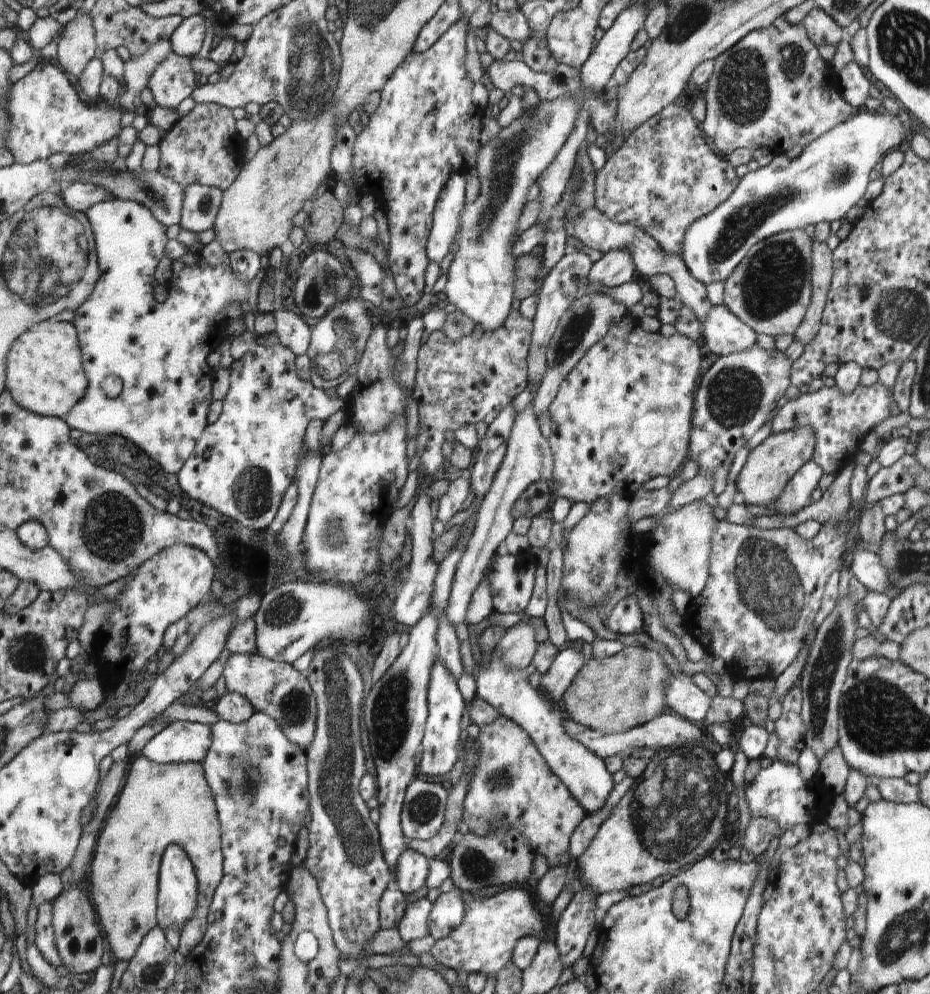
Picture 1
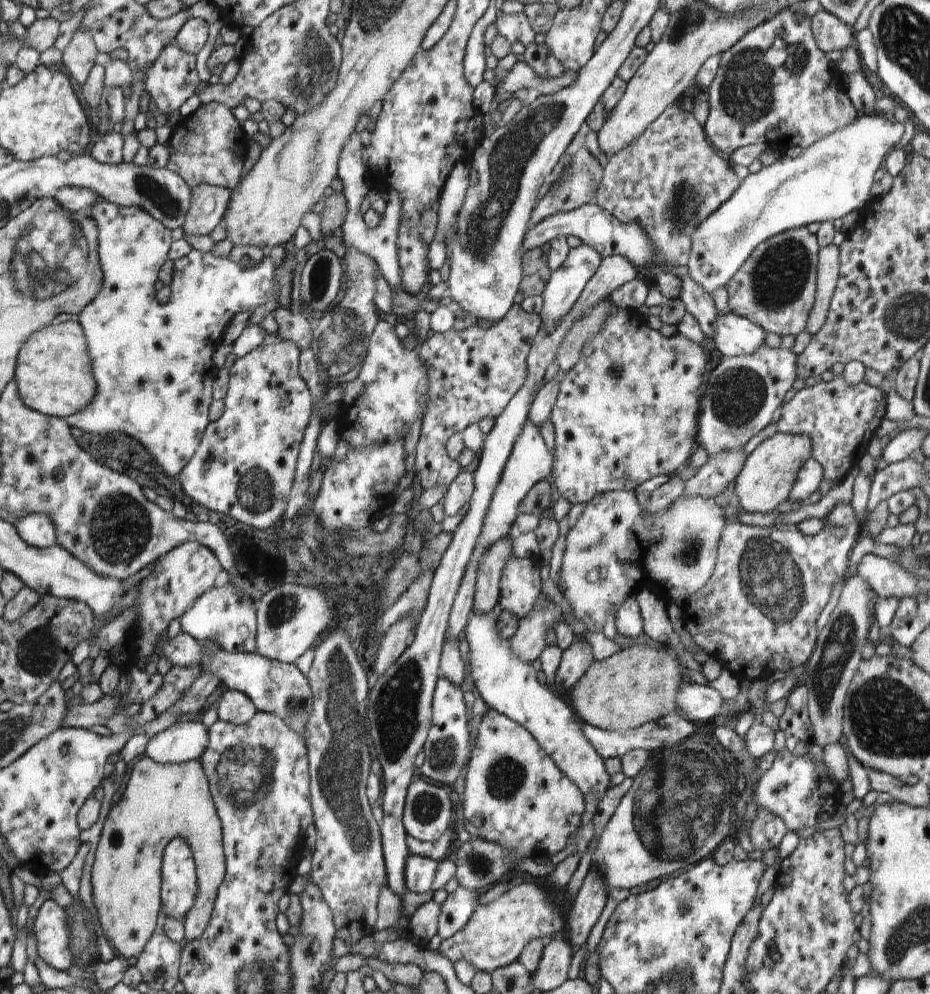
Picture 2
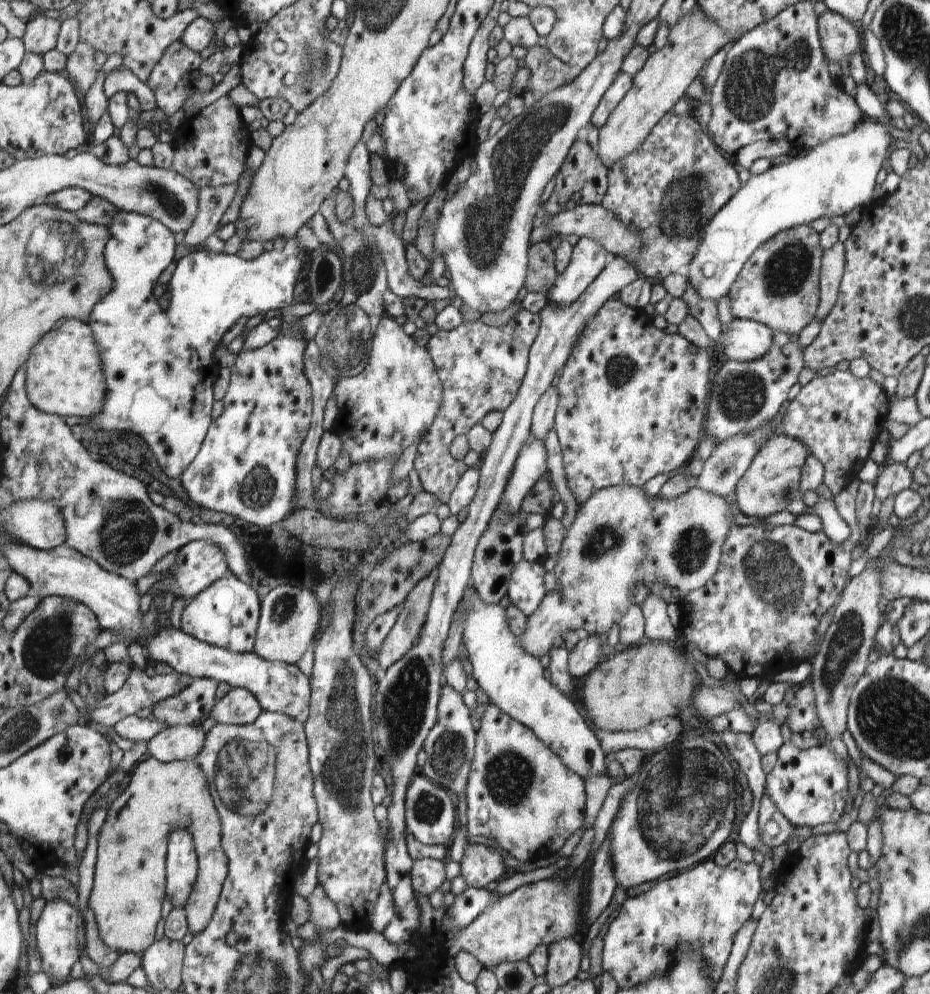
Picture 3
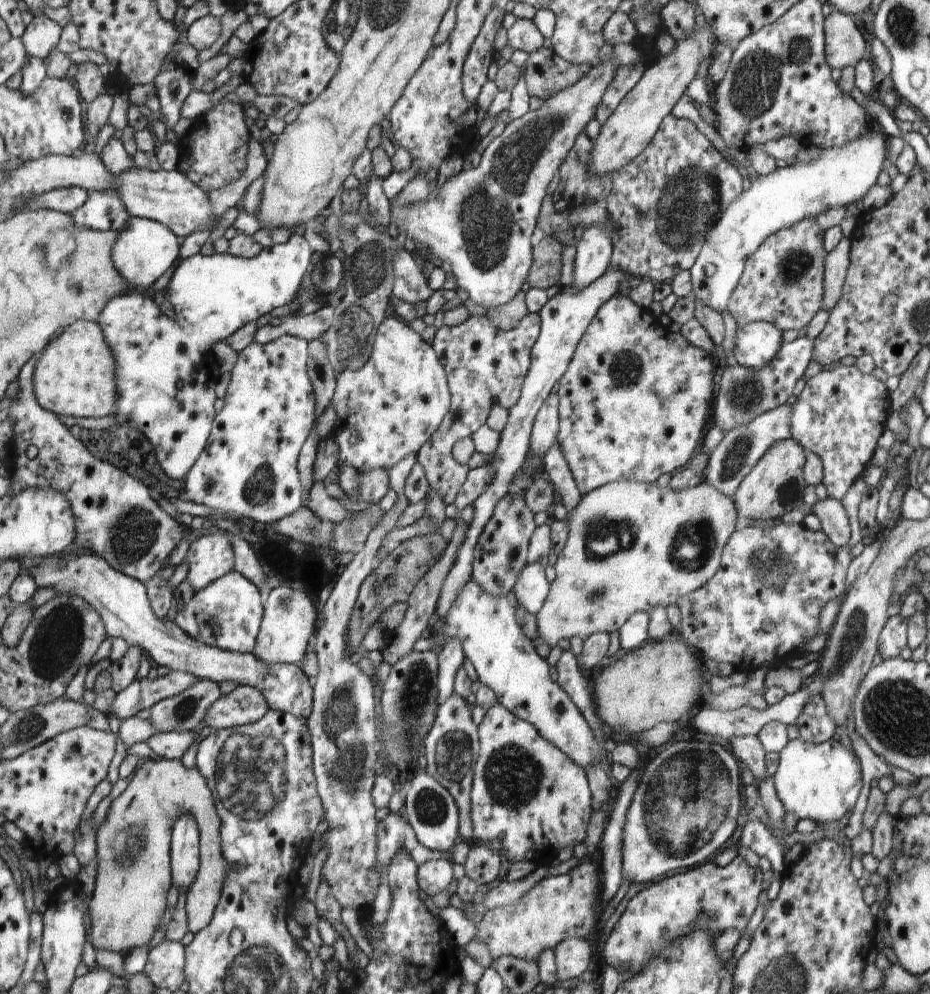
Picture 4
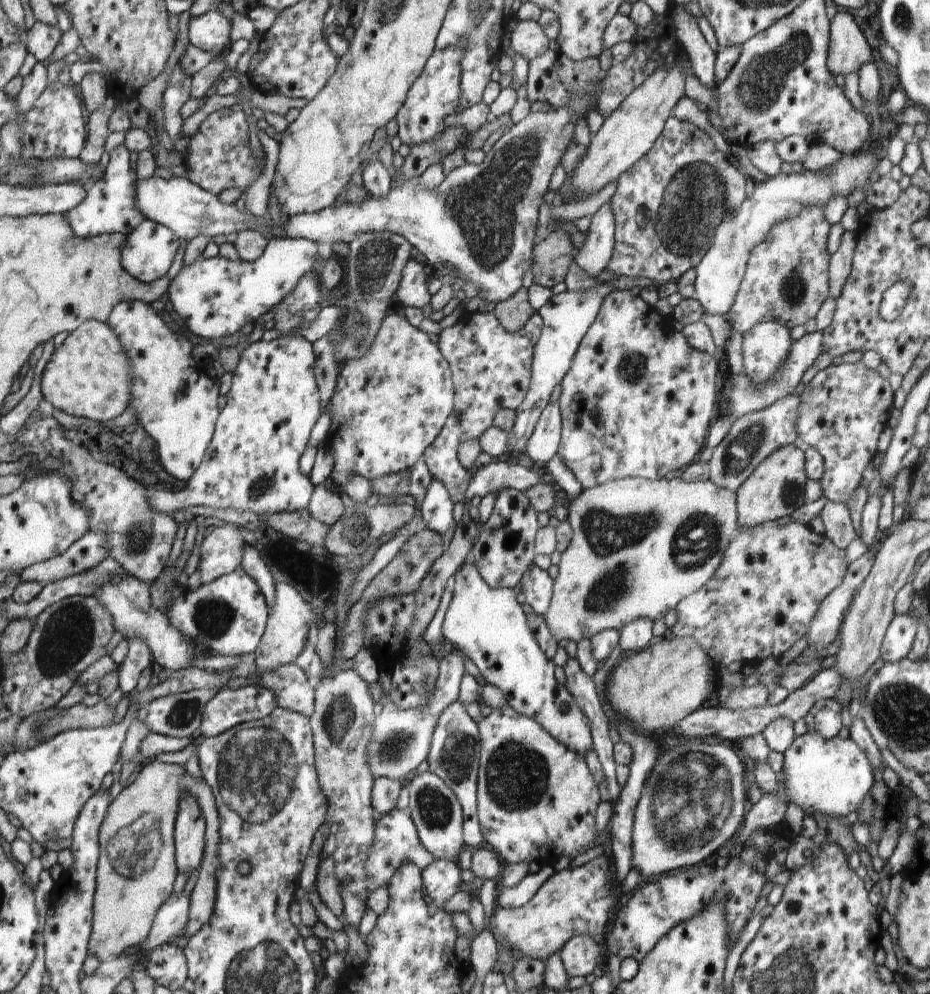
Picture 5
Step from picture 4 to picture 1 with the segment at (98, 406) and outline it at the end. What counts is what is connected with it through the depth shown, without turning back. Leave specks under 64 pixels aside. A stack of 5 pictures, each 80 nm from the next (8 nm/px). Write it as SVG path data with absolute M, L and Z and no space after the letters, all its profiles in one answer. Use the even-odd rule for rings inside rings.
M48 319L30 326L22 336L13 342L5 363L5 388L13 395L13 399L19 407L25 407L26 410L40 416L66 418L68 411L76 406L88 390L81 345L78 342L73 323L62 320L50 322Z

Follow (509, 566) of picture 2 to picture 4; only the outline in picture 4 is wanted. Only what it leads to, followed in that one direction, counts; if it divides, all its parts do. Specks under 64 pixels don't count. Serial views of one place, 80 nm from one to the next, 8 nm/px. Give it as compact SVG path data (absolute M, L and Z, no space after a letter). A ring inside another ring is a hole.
M544 562L526 563L514 583L513 590L519 605L535 615L544 604L549 593L549 584L546 580Z

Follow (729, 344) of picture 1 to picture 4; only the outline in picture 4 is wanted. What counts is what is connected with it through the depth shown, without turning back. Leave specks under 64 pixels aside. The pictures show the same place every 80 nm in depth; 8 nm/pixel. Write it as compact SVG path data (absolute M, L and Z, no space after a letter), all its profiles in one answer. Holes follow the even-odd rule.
M752 321L737 327L734 358L746 368L760 368L777 356L783 343L782 331L766 321Z

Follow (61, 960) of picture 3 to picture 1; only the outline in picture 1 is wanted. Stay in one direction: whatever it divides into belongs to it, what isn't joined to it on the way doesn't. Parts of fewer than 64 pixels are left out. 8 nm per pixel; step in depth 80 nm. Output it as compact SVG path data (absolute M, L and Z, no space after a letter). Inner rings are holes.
M45 901L37 907L35 944L45 960L56 968L62 964L60 955L54 946L53 905L51 901Z

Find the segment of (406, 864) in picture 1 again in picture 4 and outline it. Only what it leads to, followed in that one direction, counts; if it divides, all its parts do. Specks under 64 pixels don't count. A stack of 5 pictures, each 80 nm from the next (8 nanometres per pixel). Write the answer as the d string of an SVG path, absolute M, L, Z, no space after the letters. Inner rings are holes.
M450 858L430 859L418 867L419 887L433 897L436 893L447 890L454 878L452 875L453 862Z

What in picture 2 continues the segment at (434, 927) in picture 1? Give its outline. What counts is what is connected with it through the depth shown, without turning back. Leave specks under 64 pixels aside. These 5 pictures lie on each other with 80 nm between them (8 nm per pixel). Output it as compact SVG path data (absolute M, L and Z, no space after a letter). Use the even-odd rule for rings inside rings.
M459 886L447 894L446 900L440 905L437 934L443 940L450 938L470 920L473 910L478 906L477 896L480 893L469 891Z

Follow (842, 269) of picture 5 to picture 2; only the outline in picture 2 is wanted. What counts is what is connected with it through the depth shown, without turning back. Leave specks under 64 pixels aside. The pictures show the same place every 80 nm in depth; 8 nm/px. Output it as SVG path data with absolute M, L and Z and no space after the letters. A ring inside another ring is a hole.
M834 243L818 251L815 301L805 331L812 337L824 326L839 277L839 250Z

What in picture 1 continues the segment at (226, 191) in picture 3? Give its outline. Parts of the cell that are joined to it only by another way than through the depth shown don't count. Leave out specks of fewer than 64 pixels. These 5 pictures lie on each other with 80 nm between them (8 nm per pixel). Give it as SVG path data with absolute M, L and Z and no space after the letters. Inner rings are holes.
M194 183L183 188L184 208L181 210L181 228L194 234L212 229L216 213L220 208L223 190Z

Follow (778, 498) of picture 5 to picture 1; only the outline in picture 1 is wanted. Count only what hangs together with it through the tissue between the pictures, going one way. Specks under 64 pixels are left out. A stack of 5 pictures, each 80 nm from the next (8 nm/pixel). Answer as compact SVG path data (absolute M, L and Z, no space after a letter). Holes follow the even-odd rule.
M808 425L783 433L771 434L752 452L737 476L737 490L742 492L746 504L768 507L778 498L788 481L801 466L814 459L815 432Z

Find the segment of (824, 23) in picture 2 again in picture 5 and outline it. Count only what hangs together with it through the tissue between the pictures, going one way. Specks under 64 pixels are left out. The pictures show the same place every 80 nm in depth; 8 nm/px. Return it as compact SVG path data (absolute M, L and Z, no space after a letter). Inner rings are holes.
M839 9L830 20L830 46L827 68L832 76L858 72L872 58L872 49L860 28L854 22L853 13Z

